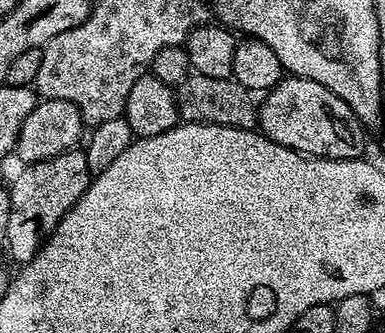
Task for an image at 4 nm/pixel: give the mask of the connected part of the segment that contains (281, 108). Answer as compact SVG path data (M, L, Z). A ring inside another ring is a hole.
M283 76L271 90L265 91L263 100L258 106L257 129L268 140L280 144L284 148L292 148L297 154L311 158L362 158L366 150L366 138L361 134L360 123L352 108L340 100L324 84L316 84L316 80Z

